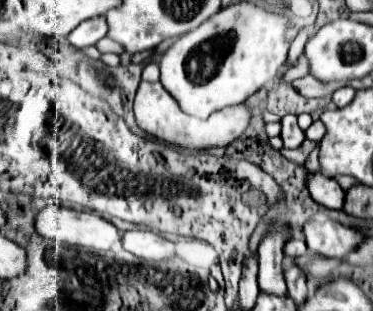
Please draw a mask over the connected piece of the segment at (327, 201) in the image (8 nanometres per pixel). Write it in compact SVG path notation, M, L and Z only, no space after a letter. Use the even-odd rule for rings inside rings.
M315 173L309 177L309 191L311 197L329 209L343 209L345 205L345 191L339 187L335 179L327 179L321 173Z

